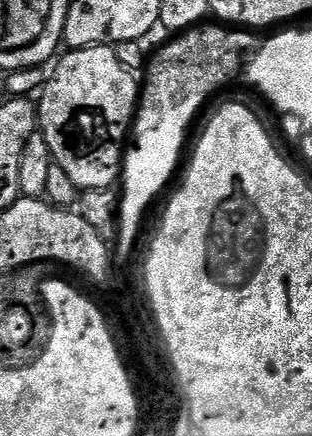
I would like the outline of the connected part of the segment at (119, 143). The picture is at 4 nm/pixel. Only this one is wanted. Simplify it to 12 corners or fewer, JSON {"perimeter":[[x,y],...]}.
{"perimeter":[[76,47],[38,96],[54,166],[114,188],[140,84]]}

